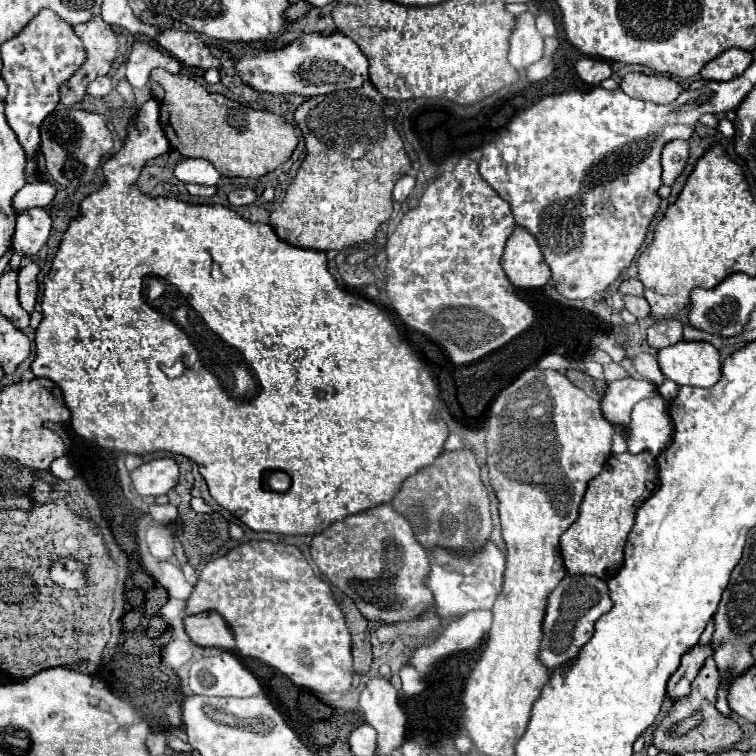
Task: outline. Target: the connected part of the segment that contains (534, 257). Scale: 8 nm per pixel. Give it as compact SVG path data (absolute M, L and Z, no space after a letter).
M516 227L506 241L500 263L516 289L538 289L550 279L550 269L544 263L538 243L522 227Z

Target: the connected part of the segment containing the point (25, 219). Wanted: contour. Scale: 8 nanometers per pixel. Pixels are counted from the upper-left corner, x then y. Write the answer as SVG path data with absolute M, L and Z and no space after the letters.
M42 207L24 209L16 217L16 231L12 237L12 249L20 255L34 255L48 241L50 215Z

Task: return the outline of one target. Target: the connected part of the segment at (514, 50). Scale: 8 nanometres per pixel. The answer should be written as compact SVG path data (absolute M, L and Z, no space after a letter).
M522 13L516 19L516 29L510 37L510 51L508 61L516 71L526 69L528 65L542 59L544 53L544 41L534 25L532 13Z

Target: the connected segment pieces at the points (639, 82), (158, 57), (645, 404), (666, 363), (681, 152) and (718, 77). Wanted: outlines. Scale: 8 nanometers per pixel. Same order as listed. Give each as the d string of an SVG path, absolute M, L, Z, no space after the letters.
M626 73L620 81L620 89L636 99L652 103L672 103L684 89L682 85L666 75L644 75L644 73Z
M138 39L132 45L132 53L126 63L126 79L132 87L142 89L148 83L150 71L154 67L164 67L170 73L180 73L180 63L166 51L158 49L152 39Z
M650 397L648 401L638 401L632 409L632 421L626 429L626 443L630 453L652 453L660 455L672 441L674 425L668 417L666 401Z
M680 341L658 351L662 373L676 385L712 387L720 379L720 353L706 341Z
M670 141L662 151L662 181L664 185L672 185L676 177L684 171L688 161L688 143L686 141Z
M728 49L720 53L720 57L714 57L702 71L700 77L704 81L728 81L736 75L742 75L752 63L752 53L746 53L742 49Z

